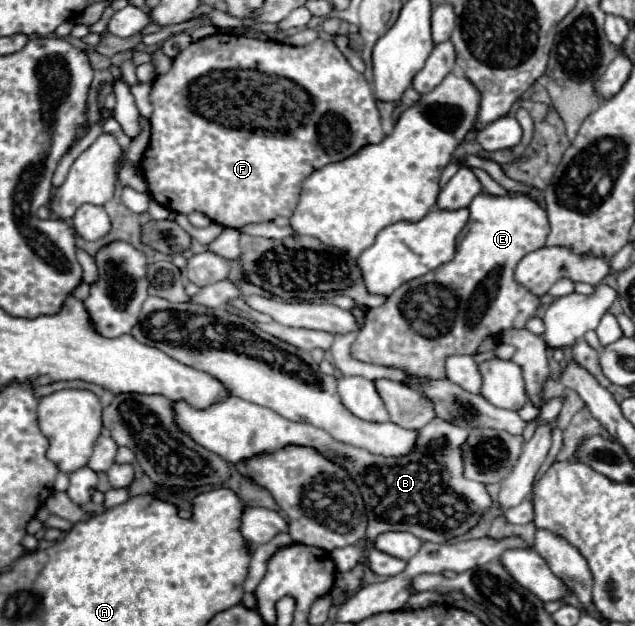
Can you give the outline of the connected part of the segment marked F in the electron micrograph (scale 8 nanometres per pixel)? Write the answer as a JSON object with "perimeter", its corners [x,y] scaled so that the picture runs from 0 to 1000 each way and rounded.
{"perimeter":[[[361,54],[326,58],[313,67],[298,70],[288,83],[282,83],[282,89],[276,89],[272,96],[269,112],[244,125],[238,144],[238,163],[244,173],[238,182],[238,227],[222,256],[222,268],[235,294],[238,316],[244,316],[254,329],[276,339],[288,339],[288,342],[317,339],[326,348],[332,348],[339,358],[351,358],[354,364],[383,364],[386,358],[427,355],[436,345],[455,348],[471,323],[474,294],[493,272],[502,272],[521,259],[543,256],[575,230],[594,230],[606,220],[600,204],[600,185],[581,131],[569,115],[559,115],[553,109],[553,102],[528,77],[524,67],[509,61],[499,61],[480,73],[458,73],[433,64],[402,64],[389,58],[361,58]]]}

